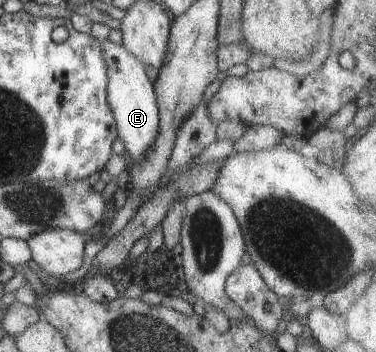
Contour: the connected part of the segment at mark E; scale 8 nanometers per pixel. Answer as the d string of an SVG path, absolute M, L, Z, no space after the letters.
M109 38L97 40L102 45L102 59L106 63L107 98L117 123L117 133L133 161L142 161L158 137L160 114L154 84L146 75L146 66L121 43L112 43Z

